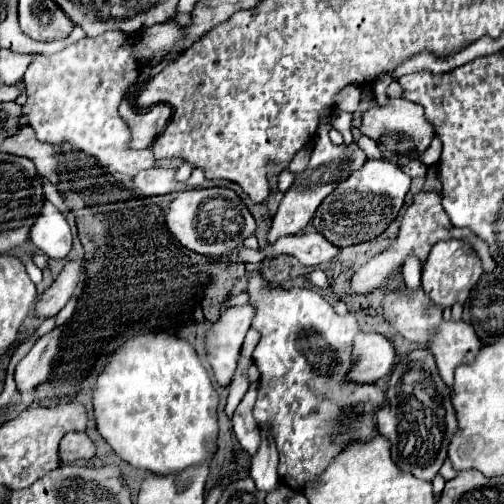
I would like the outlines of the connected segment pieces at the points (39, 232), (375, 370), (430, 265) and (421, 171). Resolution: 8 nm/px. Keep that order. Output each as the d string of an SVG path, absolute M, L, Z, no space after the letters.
M45 202L41 216L31 228L31 242L49 258L61 260L69 254L71 240L71 228L65 216L51 202Z
M377 332L357 334L353 340L351 378L357 382L375 382L393 372L397 352L393 342Z
M451 238L447 242L441 240L431 248L425 268L423 268L421 288L427 292L433 304L447 308L453 304L463 304L469 298L471 288L477 284L481 276L483 276L483 268L481 268L481 260L477 258L477 254L465 242Z
M411 160L407 166L403 166L403 172L409 174L411 178L415 176L425 176L427 174L427 166L421 160Z

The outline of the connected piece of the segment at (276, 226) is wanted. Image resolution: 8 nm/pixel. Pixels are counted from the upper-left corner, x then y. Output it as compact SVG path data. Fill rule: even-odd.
M323 119L319 124L319 134L315 138L315 148L311 152L311 160L309 166L295 176L293 186L289 188L289 192L285 192L277 214L273 216L273 226L271 232L267 236L269 242L275 242L281 236L289 236L289 234L297 234L299 230L303 230L307 226L307 222L313 218L317 206L337 188L337 184L341 184L345 178L349 178L353 174L353 170L361 168L361 164L365 164L365 160L369 160L365 154L361 156L353 156L349 154L349 146L347 144L333 144L329 140L329 130L332 128L330 119Z

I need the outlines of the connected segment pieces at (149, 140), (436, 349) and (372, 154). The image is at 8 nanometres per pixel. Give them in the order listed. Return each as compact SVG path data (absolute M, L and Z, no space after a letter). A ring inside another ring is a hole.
M129 94L121 102L119 114L127 120L131 128L131 146L137 150L149 148L173 118L173 110L169 104L153 104L147 110L137 110L133 94Z
M441 322L437 336L429 342L429 348L437 360L437 368L447 388L453 386L453 372L461 364L469 364L475 360L481 342L473 328L465 322Z
M361 136L361 138L357 140L357 146L359 146L369 158L381 158L381 152L379 152L377 144L373 144L373 140L369 140L367 136Z

